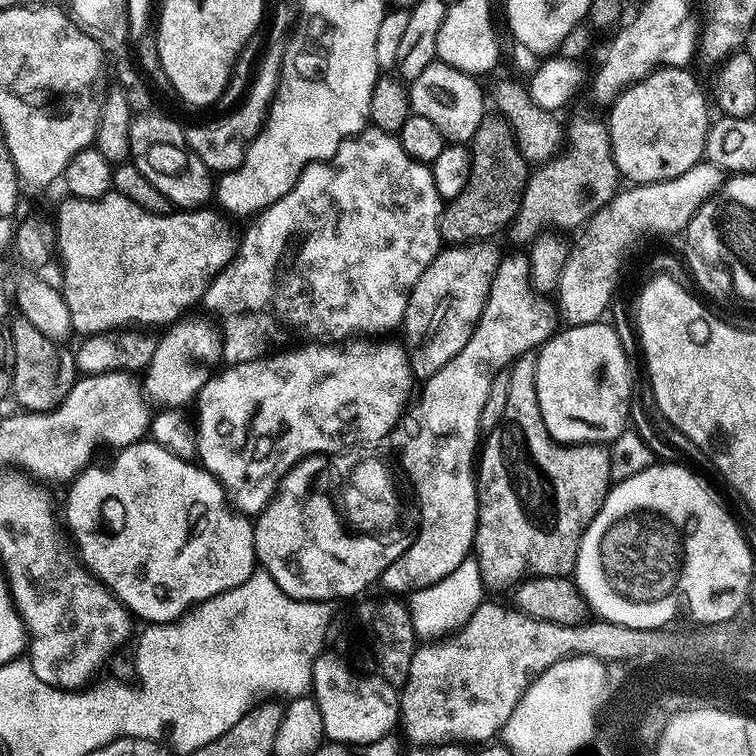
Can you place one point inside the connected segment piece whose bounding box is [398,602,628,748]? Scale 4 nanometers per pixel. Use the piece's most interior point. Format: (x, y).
(461, 689)

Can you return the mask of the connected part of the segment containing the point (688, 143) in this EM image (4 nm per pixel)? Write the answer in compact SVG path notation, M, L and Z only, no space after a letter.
M658 68L646 78L630 85L610 106L606 125L612 158L625 181L628 179L632 184L653 184L659 180L678 178L678 174L686 174L686 170L704 160L704 147L710 127L710 100L704 97L699 82L690 73L688 68Z

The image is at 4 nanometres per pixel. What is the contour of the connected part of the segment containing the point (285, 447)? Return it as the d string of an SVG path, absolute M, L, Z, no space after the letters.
M352 338L349 344L346 342L304 342L301 348L288 346L283 350L273 351L266 356L259 356L256 360L242 362L225 367L225 372L217 371L202 386L199 396L194 401L194 408L200 411L200 417L195 417L196 429L196 454L199 463L209 474L224 488L224 495L234 505L235 511L240 514L259 514L267 506L269 500L276 492L276 486L280 483L280 477L285 476L290 468L293 468L299 460L306 456L317 454L340 454L343 448L352 448L355 444L376 444L383 436L393 435L394 429L399 425L400 417L409 407L408 395L412 392L412 361L408 358L405 345L397 342L391 344L386 338Z

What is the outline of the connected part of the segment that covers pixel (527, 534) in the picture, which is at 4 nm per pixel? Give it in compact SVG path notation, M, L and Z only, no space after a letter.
M530 351L522 354L507 369L508 385L504 392L504 413L500 416L500 421L492 428L492 433L487 433L482 447L478 452L478 471L476 473L476 501L478 510L476 511L476 543L474 545L474 559L480 567L480 577L489 589L504 588L507 584L511 586L519 585L529 578L538 576L568 576L575 569L578 546L582 542L582 534L590 526L594 514L602 506L602 502L608 497L608 489L612 487L614 481L610 474L610 458L608 448L599 444L560 444L546 430L542 422L542 414L538 410L538 398L536 397L536 352Z

